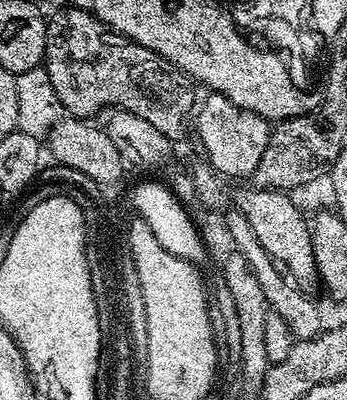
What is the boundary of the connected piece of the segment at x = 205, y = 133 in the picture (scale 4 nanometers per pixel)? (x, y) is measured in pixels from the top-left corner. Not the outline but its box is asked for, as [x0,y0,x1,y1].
[197,93,271,177]

